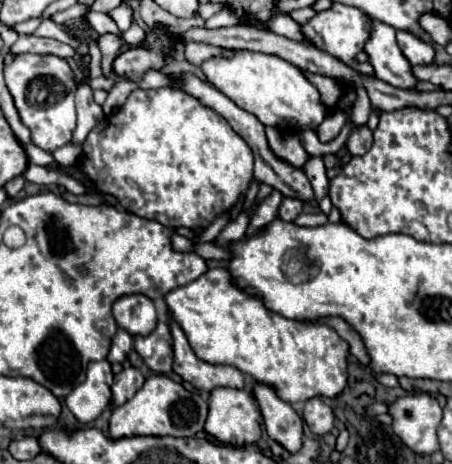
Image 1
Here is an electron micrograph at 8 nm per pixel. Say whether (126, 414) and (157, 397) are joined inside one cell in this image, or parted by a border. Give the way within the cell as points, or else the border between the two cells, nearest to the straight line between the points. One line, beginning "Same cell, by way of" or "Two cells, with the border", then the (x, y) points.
Same cell, by way of (141, 408)

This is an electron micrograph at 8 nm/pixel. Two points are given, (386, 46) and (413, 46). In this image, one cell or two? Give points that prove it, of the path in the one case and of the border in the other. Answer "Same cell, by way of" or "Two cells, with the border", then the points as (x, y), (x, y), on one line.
Two cells, with the border (397, 31), (396, 40), (398, 46), (400, 47), (402, 54), (404, 54), (404, 56), (410, 61), (411, 65)

